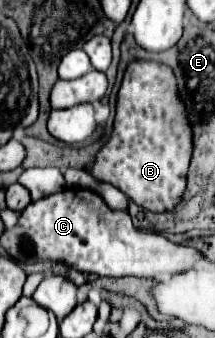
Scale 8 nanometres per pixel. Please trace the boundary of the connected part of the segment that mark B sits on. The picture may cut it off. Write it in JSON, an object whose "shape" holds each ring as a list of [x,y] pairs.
{"shape":[[[131,61],[117,93],[113,133],[97,151],[93,165],[87,169],[89,175],[117,187],[129,201],[147,211],[165,213],[175,209],[183,199],[189,159],[191,127],[173,69],[157,61]]]}

